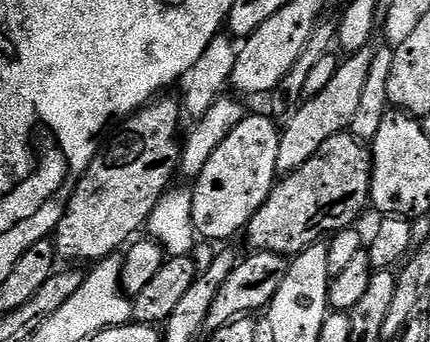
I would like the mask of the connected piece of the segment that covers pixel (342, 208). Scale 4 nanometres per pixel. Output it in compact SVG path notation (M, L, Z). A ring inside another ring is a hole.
M351 131L330 135L330 139L326 139L326 143L322 143L322 147L318 147L318 151L314 151L306 163L277 180L262 207L258 207L258 211L249 219L246 238L256 251L298 254L308 245L317 244L321 239L339 233L341 229L355 226L360 212L369 208L371 195L372 155L369 146L359 141Z

